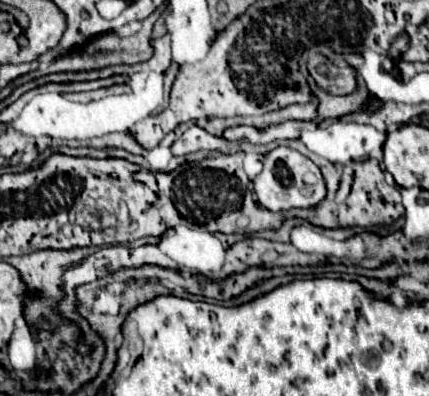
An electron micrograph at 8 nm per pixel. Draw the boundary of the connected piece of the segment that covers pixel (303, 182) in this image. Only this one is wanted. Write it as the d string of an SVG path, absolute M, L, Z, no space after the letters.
M274 147L264 155L264 169L252 179L258 203L270 211L286 211L292 207L312 207L326 195L326 185L320 169L302 153L290 147Z

